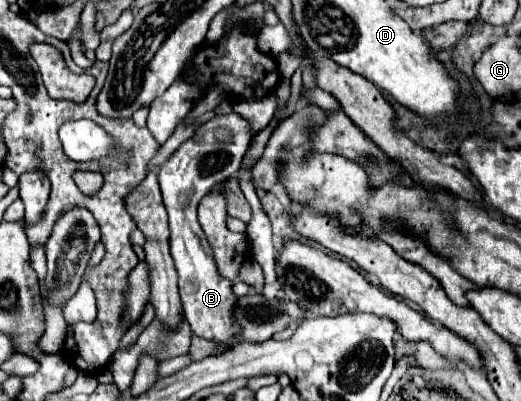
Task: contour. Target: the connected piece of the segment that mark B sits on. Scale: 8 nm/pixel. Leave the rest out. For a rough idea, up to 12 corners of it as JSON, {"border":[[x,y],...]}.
{"border":[[240,115],[200,125],[158,171],[170,253],[194,335],[226,349],[232,281],[218,277],[200,199],[240,169]]}

